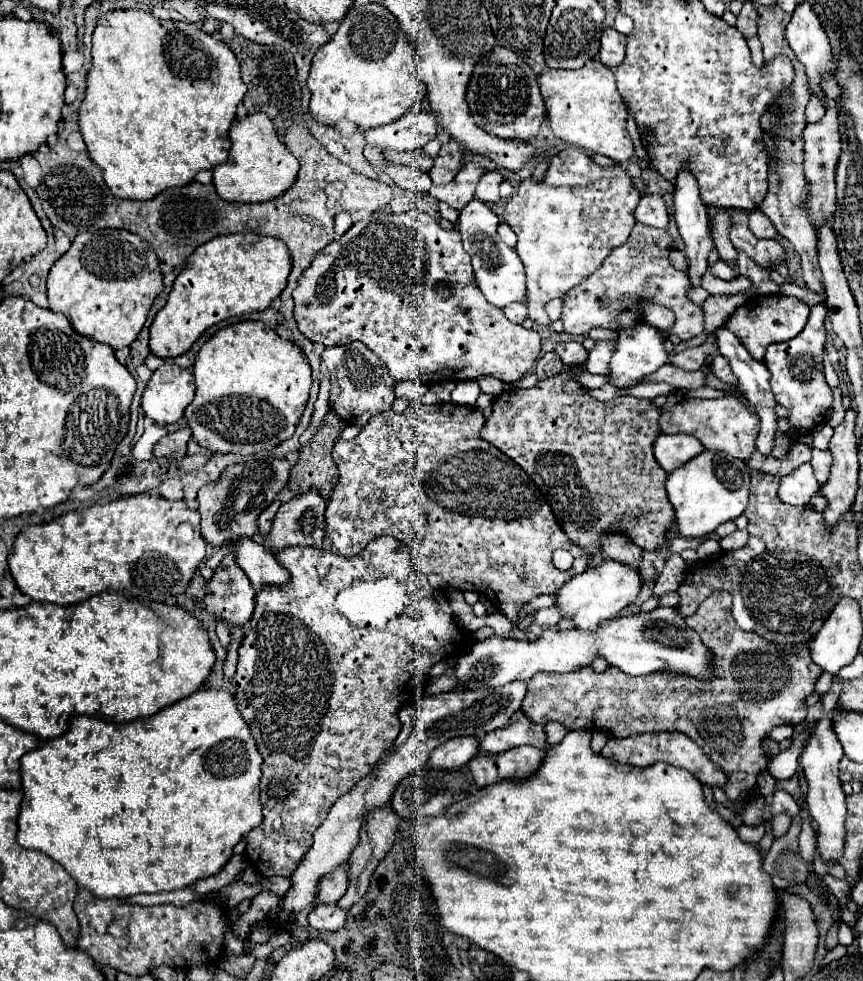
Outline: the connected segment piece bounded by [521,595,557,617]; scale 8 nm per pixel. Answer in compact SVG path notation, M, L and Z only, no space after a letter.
M541 595L541 597L535 597L531 603L525 605L525 609L521 611L521 617L525 617L531 609L545 609L545 607L551 607L551 605L555 605L555 601L557 601L555 595Z

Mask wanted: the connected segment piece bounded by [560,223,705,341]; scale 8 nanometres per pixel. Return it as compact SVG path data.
M637 223L629 235L629 241L617 249L603 261L597 273L589 275L581 285L571 289L563 299L563 310L560 319L564 332L571 335L587 335L595 327L605 329L629 329L643 321L641 305L643 303L659 303L671 307L675 313L675 323L669 331L659 331L663 339L669 335L677 335L683 341L693 339L703 333L703 309L689 301L687 291L691 289L689 275L685 271L677 271L669 263L669 253L675 249L673 237L667 229L655 229L643 223Z

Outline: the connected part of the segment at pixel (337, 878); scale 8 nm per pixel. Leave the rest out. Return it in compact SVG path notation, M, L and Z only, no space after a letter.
M345 861L323 877L323 881L319 883L319 891L317 891L317 897L321 903L337 903L339 897L345 895L349 887L347 871L349 871L349 863Z

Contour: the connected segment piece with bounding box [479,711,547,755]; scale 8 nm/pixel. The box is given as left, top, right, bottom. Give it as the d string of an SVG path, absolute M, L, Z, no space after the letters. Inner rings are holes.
M521 711L513 715L513 721L505 725L505 729L495 729L487 733L479 741L479 753L483 755L499 755L519 745L537 745L539 749L547 749L545 731L541 725L533 725Z

